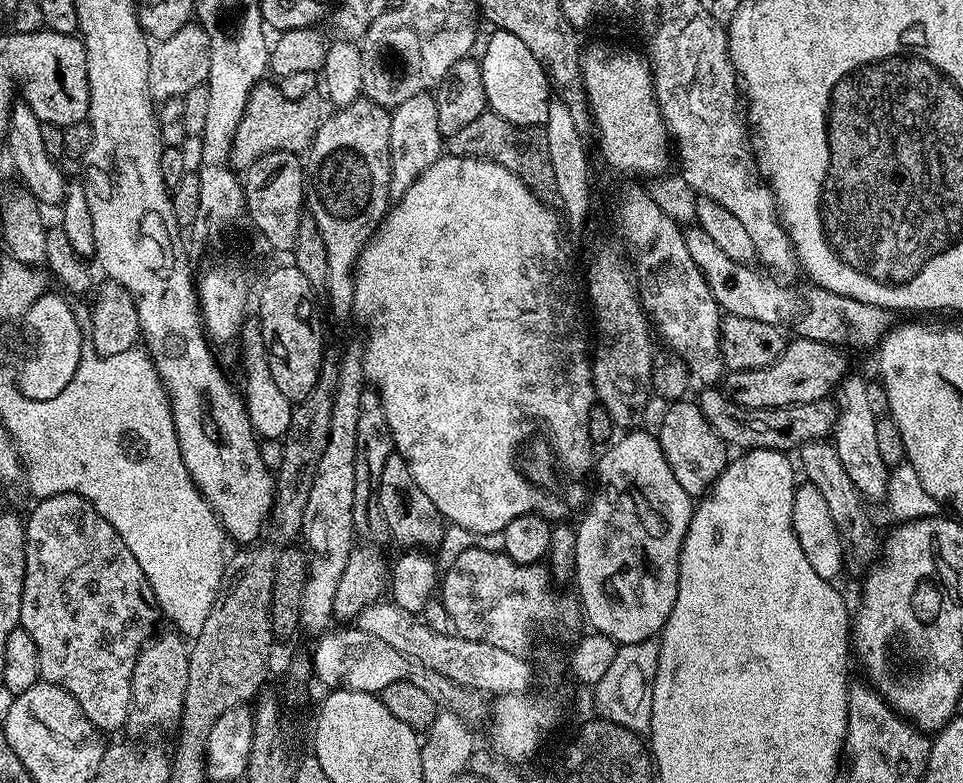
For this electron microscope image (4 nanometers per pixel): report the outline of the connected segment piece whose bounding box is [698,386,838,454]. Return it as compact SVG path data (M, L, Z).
M708 386L698 397L698 403L706 422L729 445L737 444L737 449L765 448L785 454L799 449L800 445L812 440L823 440L833 435L838 409L831 399L815 400L809 404L778 406L777 408L744 408L743 405L730 402L719 387Z

